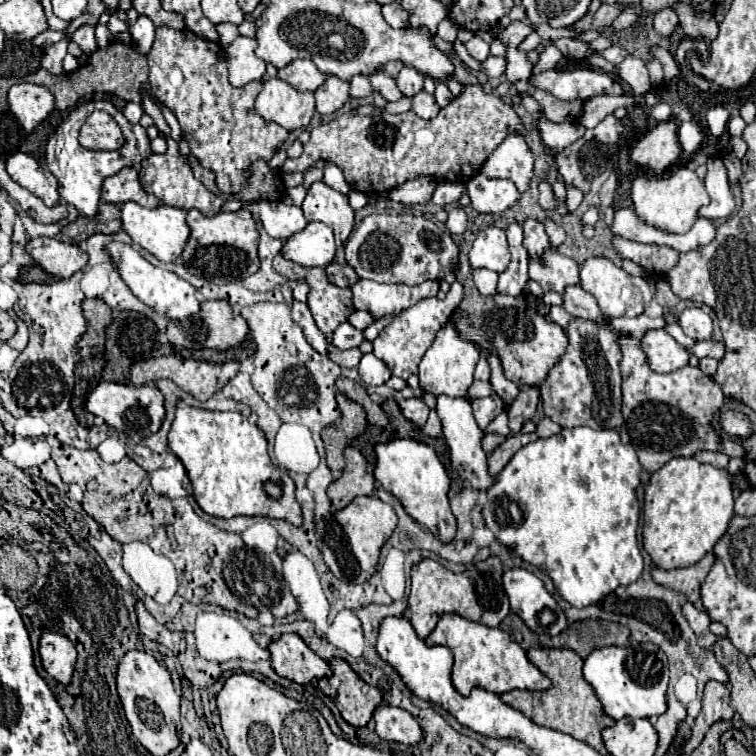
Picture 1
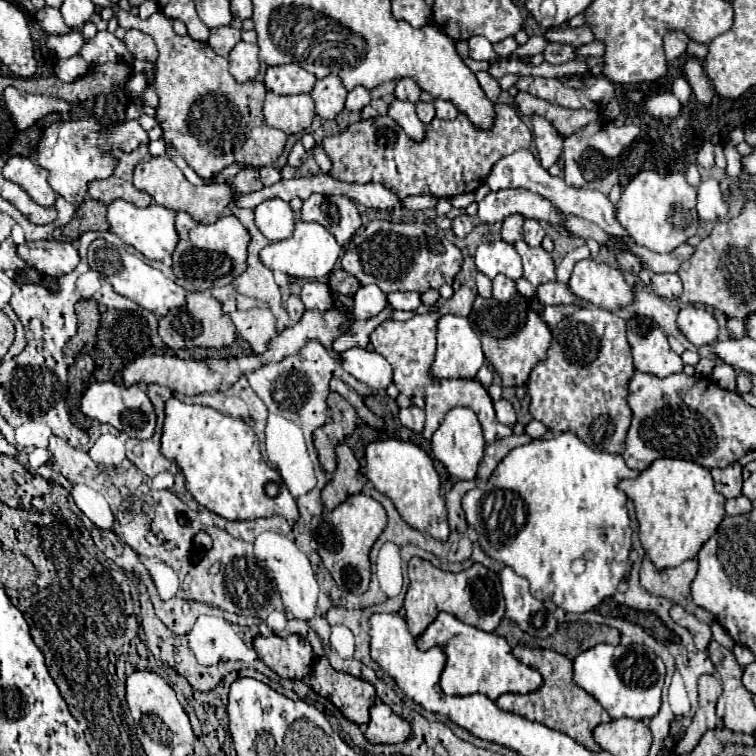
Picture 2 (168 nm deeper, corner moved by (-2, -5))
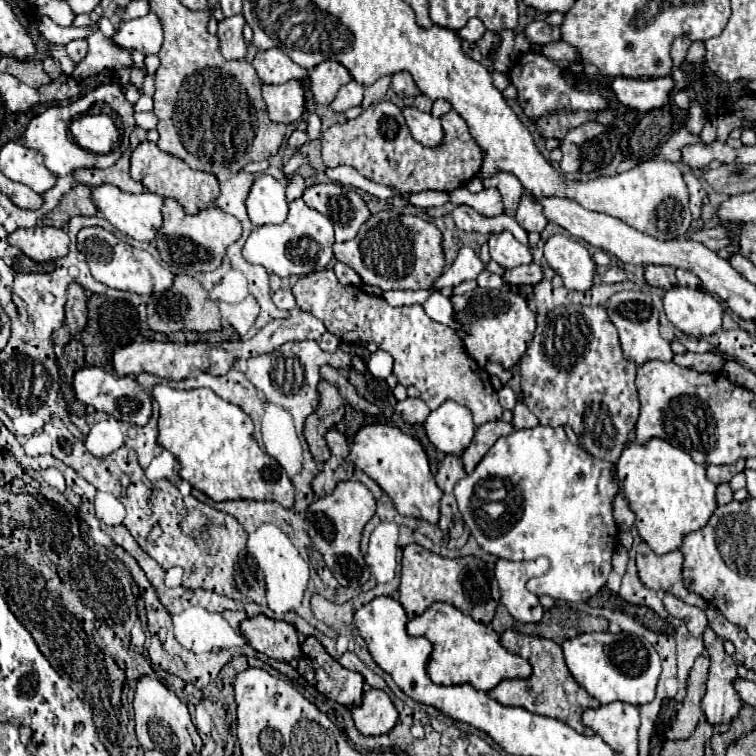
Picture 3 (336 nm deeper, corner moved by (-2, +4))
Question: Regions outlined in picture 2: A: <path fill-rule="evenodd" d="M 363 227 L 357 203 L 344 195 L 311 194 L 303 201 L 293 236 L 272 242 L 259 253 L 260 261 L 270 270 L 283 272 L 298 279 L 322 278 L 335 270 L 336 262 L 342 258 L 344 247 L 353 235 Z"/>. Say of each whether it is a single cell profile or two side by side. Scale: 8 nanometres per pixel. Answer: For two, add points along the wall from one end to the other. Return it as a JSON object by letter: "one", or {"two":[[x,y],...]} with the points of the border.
{"A":{"two":[[298,218],[321,223],[343,247]]}}

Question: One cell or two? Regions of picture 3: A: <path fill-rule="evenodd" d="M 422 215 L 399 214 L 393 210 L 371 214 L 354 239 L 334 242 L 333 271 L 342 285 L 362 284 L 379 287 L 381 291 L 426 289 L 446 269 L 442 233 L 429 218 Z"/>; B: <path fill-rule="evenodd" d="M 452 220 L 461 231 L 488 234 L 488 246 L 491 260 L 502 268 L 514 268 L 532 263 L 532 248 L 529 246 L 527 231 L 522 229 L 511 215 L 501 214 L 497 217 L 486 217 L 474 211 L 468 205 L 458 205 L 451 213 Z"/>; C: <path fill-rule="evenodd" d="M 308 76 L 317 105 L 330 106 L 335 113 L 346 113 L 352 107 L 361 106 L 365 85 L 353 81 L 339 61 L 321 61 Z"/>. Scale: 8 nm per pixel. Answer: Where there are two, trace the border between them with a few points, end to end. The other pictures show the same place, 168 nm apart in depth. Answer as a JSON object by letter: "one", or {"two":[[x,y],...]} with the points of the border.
{"A":{"two":[[334,261],[341,261],[347,264],[363,283]]},"B":{"two":[[489,236],[494,232],[507,229],[518,240],[528,244]]},"C":{"two":[[352,81],[350,80],[344,84],[335,93],[329,103],[330,105]]}}

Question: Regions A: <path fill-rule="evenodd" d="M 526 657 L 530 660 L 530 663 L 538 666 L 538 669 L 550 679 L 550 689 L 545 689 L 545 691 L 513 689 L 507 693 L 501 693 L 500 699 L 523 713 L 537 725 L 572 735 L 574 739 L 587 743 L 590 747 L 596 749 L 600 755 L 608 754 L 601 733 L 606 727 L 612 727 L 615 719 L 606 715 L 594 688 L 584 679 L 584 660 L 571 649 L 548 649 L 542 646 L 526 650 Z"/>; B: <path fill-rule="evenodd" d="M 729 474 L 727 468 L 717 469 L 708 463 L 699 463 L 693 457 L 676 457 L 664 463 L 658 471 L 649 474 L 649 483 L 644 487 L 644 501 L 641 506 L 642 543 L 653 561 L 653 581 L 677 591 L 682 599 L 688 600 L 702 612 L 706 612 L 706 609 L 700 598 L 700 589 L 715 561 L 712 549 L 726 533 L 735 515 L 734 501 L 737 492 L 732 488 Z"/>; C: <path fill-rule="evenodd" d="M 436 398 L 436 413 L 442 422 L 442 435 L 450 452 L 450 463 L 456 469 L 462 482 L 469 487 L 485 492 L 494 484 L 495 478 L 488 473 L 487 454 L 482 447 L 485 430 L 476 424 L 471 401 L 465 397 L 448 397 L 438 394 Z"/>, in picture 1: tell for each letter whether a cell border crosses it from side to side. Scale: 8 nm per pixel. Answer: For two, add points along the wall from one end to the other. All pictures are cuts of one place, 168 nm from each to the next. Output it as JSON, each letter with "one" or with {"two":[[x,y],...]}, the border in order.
{"A":"one","B":{"two":[[710,552],[707,552],[696,562],[688,566],[665,569],[653,564]]},"C":"one"}

